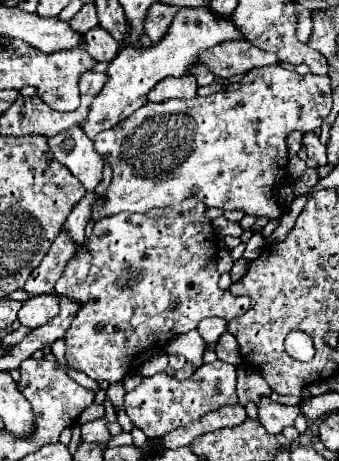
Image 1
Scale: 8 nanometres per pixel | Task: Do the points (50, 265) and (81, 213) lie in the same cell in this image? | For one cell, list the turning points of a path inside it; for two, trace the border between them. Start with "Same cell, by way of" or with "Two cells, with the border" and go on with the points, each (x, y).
Two cells, with the border (63, 228), (67, 229), (67, 232), (70, 232), (71, 238), (73, 238), (75, 244), (78, 245)

